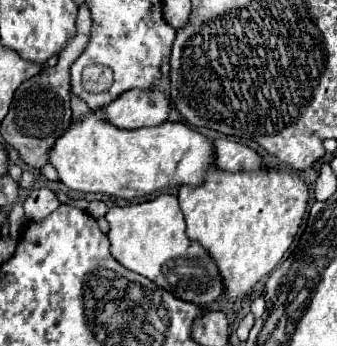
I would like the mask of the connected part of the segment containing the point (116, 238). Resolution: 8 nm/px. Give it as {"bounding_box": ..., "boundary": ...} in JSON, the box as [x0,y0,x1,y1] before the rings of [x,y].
{"bounding_box":[106,193,222,305],"boundary":[[[162,193],[160,197],[146,203],[130,207],[112,207],[106,213],[106,221],[110,223],[110,251],[114,259],[118,259],[118,263],[122,263],[126,269],[148,277],[150,281],[164,287],[168,293],[182,301],[210,305],[222,299],[222,275],[210,253],[206,253],[202,245],[194,245],[186,237],[184,215],[174,195]]]}

